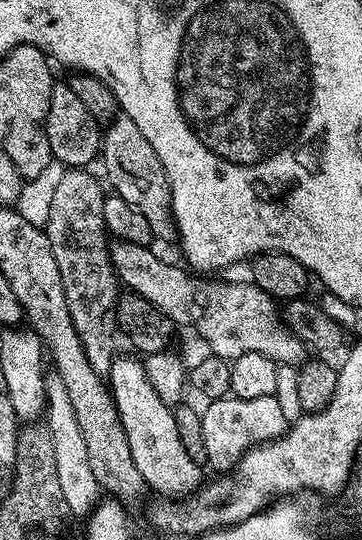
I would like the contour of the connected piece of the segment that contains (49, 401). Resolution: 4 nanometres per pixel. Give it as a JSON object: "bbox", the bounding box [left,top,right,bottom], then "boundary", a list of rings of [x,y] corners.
{"bbox":[45,370,103,517],"boundary":[[[49,370],[45,373],[46,409],[45,427],[52,438],[52,447],[55,448],[56,472],[59,477],[59,488],[67,502],[70,515],[74,517],[88,517],[100,501],[103,491],[95,479],[95,472],[91,469],[90,456],[87,453],[86,440],[80,431],[79,422],[75,417],[75,408],[72,407],[71,396],[63,378],[57,371]]]}

